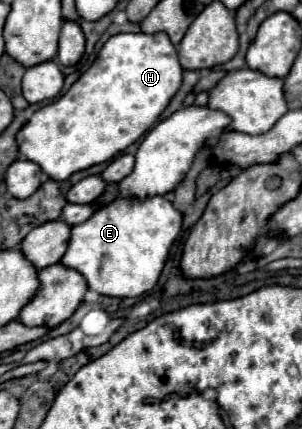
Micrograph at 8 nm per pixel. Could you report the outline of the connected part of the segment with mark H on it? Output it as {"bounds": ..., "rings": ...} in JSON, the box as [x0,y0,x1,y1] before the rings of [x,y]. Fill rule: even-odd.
{"bounds":[19,33,183,181],"rings":[[[119,33],[99,51],[95,63],[57,101],[37,109],[19,129],[19,153],[35,161],[53,181],[113,159],[145,135],[181,87],[183,69],[167,33]]]}

